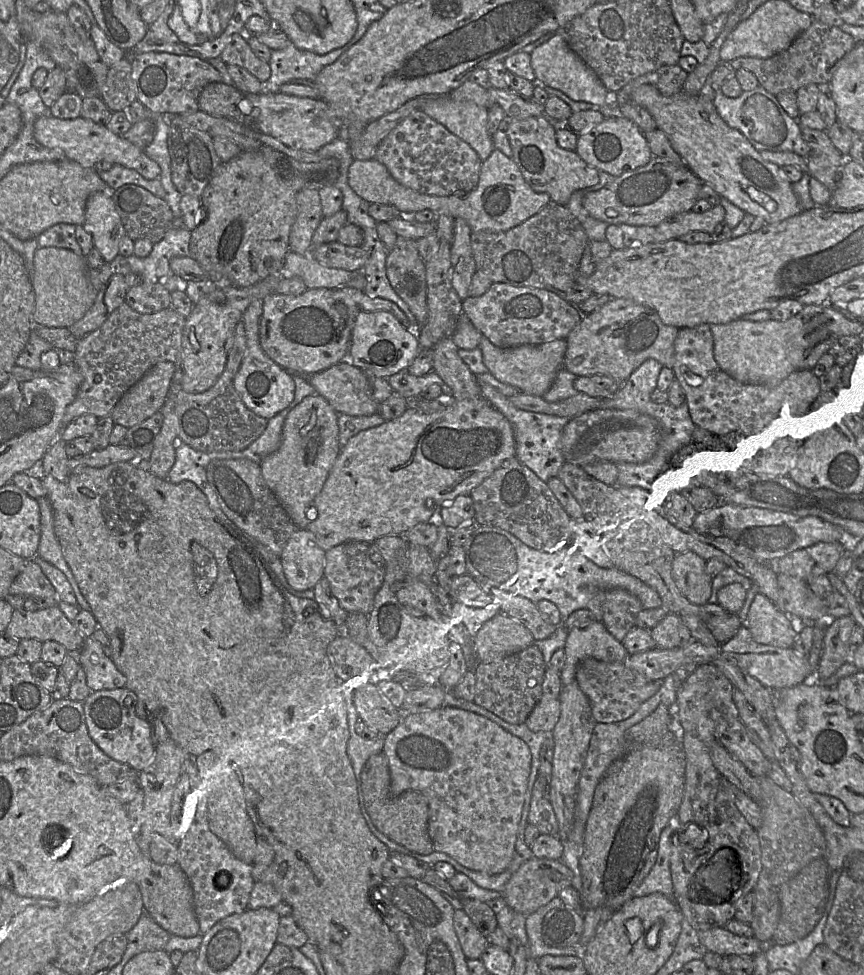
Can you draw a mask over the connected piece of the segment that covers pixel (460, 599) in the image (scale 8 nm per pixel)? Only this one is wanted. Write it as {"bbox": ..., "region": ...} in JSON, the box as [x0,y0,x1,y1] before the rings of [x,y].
{"bbox":[447,575,501,611],"region":[[[469,575],[454,578],[447,594],[454,601],[469,608],[501,611],[500,607]]]}

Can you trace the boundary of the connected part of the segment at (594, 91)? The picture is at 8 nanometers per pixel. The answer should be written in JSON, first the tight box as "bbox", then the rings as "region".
{"bbox":[530,32,614,106],"region":[[[557,32],[553,33],[548,41],[534,48],[530,55],[536,80],[560,90],[574,101],[603,106],[614,94],[606,89],[596,73],[571,50],[562,35]]]}

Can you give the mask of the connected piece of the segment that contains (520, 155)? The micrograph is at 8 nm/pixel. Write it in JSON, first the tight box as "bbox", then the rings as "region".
{"bbox":[507,117,599,207],"region":[[[547,117],[512,120],[507,135],[513,152],[512,159],[531,189],[537,193],[548,194],[553,202],[566,207],[574,192],[599,183],[599,173],[575,151],[562,149],[557,144],[558,125]]]}

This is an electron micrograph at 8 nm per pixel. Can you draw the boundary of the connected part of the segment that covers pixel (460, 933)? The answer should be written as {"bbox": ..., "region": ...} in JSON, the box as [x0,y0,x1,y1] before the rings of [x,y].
{"bbox":[453,909,489,959],"region":[[[463,909],[454,911],[453,926],[466,958],[480,959],[489,943]]]}

